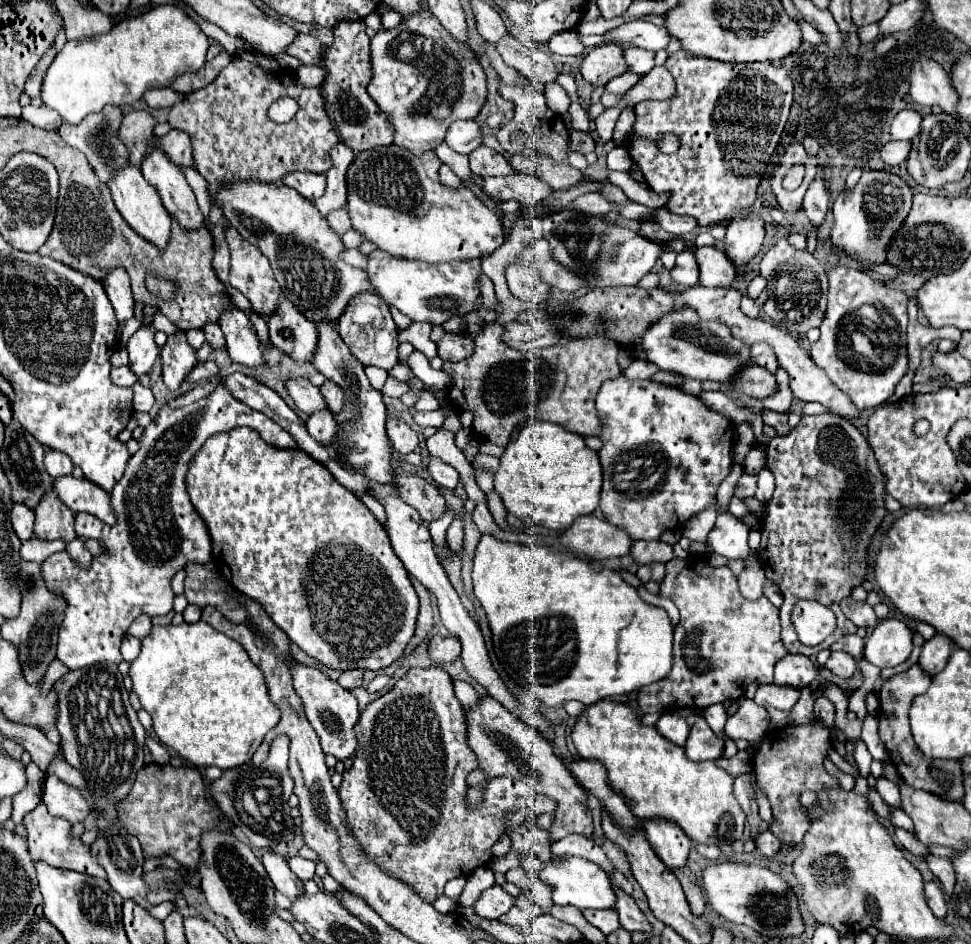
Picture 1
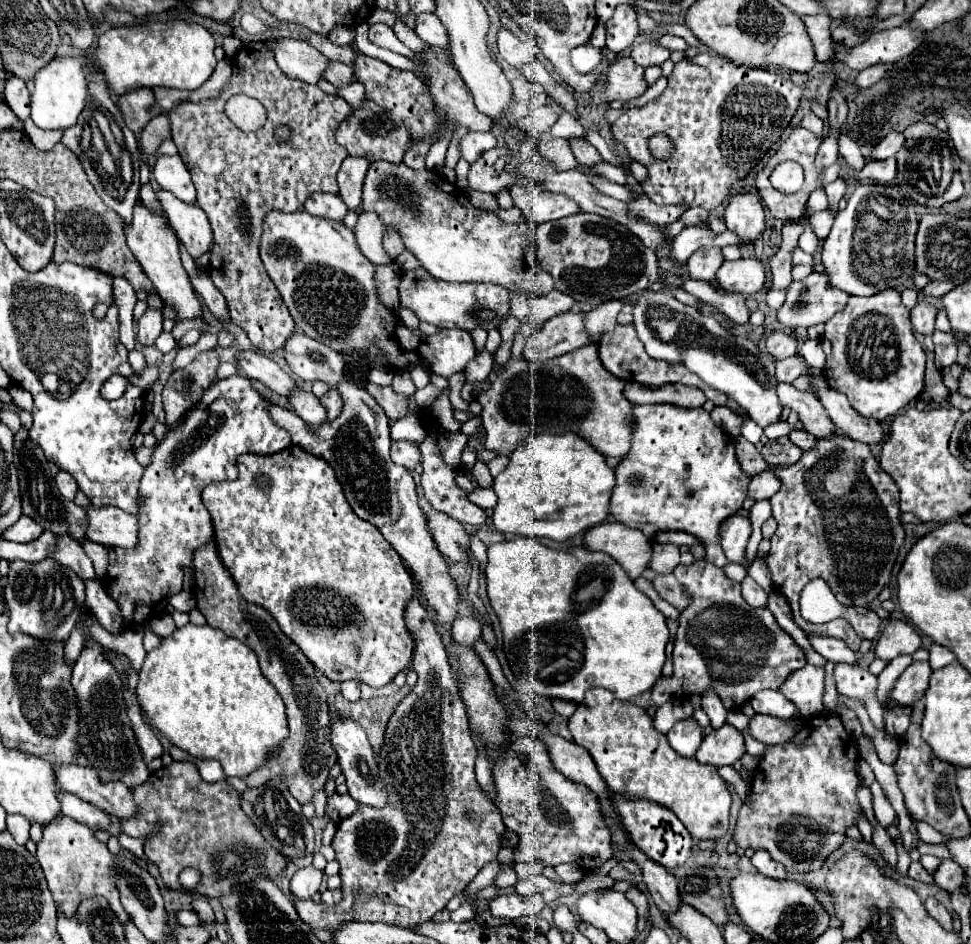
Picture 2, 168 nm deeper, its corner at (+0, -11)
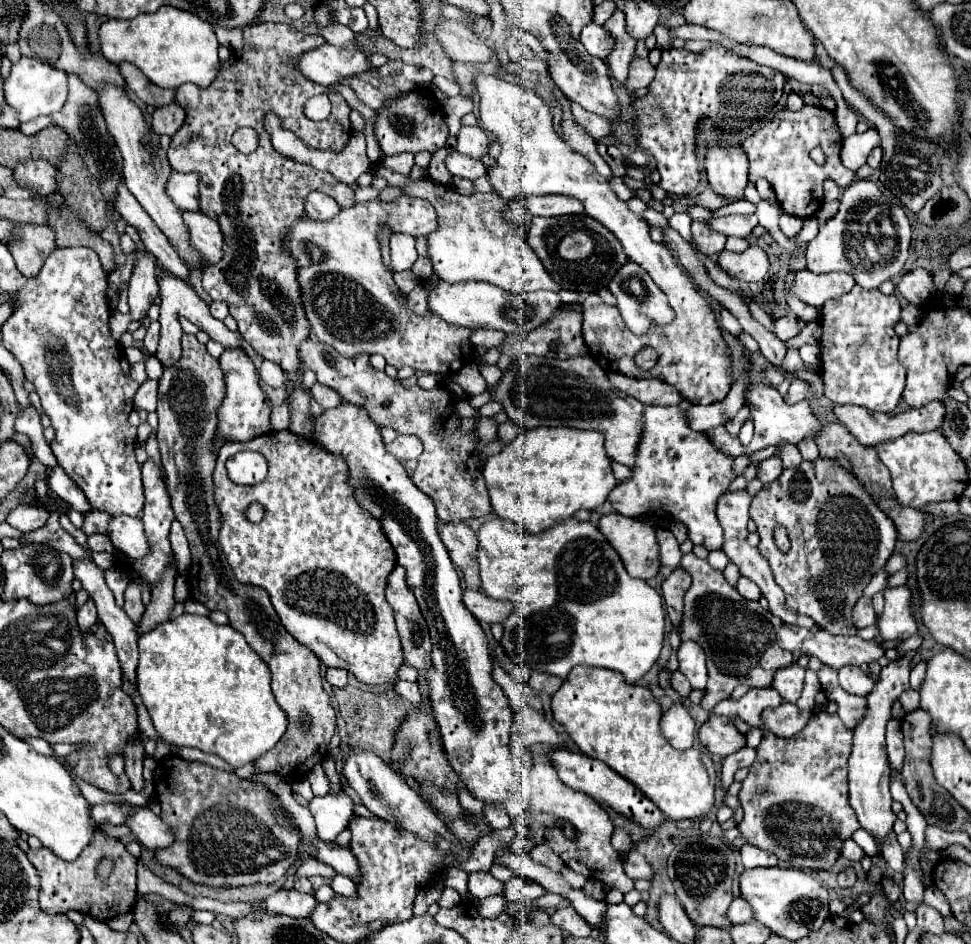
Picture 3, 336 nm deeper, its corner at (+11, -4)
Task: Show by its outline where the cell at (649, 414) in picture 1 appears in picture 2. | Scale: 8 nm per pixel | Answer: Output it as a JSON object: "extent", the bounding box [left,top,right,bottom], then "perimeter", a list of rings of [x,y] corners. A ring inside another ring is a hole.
{"extent":[610,403,750,541],"perimeter":[[[670,403],[632,405],[632,417],[630,451],[614,467],[616,485],[610,499],[610,517],[616,523],[644,531],[648,539],[662,531],[684,531],[700,541],[718,541],[720,523],[742,507],[750,481],[736,461],[736,443],[712,421],[704,407],[686,409]]]}

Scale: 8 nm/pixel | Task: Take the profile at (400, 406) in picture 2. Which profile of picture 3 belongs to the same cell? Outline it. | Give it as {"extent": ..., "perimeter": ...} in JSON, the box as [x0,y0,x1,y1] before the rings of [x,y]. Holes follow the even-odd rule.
{"extent":[301,338,507,522],"perimeter":[[[309,338],[305,344],[301,344],[301,360],[305,368],[311,368],[317,374],[321,384],[333,388],[345,402],[365,408],[369,418],[379,428],[389,426],[399,434],[413,434],[423,442],[425,450],[419,456],[413,484],[435,502],[441,522],[461,522],[467,518],[489,516],[493,512],[481,468],[485,460],[493,454],[499,454],[507,442],[495,438],[491,444],[485,444],[477,438],[475,430],[463,432],[461,418],[455,408],[457,404],[445,386],[423,390],[415,384],[407,388],[401,384],[401,380],[389,378],[383,370],[375,370],[369,364],[369,354],[347,358],[317,338]]]}

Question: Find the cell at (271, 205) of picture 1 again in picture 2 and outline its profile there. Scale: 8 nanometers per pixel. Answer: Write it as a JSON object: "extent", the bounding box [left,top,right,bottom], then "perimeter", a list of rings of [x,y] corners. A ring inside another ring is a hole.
{"extent":[260,211,476,377],"perimeter":[[[268,211],[262,223],[264,231],[260,237],[260,259],[276,289],[280,291],[294,323],[312,339],[328,345],[334,351],[362,351],[370,341],[386,351],[390,365],[396,369],[406,369],[408,365],[422,365],[430,373],[448,377],[452,373],[464,371],[466,363],[476,357],[476,347],[468,331],[450,329],[438,335],[420,339],[420,331],[408,331],[404,323],[386,311],[386,307],[376,297],[374,287],[374,265],[358,251],[354,241],[354,231],[344,227],[340,221],[314,217],[306,211],[286,213],[286,211]]]}

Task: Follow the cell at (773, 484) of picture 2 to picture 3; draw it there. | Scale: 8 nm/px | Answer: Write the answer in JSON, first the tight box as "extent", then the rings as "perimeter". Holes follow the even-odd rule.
{"extent":[757,456,783,484],"perimeter":[[[771,456],[767,460],[763,460],[757,468],[757,478],[763,482],[763,484],[769,484],[773,480],[779,478],[779,474],[783,472],[783,462],[779,456]]]}

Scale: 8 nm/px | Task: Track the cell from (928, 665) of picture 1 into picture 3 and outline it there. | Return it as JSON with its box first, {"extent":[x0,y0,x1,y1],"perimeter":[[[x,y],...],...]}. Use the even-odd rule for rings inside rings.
{"extent":[849,650,918,848],"perimeter":[[[918,650],[907,653],[905,658],[899,658],[895,662],[889,662],[879,672],[879,682],[875,684],[873,692],[867,696],[867,714],[861,724],[853,730],[853,752],[849,758],[849,800],[851,808],[857,814],[857,820],[863,830],[867,830],[877,846],[881,848],[881,842],[887,838],[887,834],[893,832],[895,814],[891,810],[891,794],[889,794],[889,764],[887,764],[887,750],[885,750],[885,724],[891,718],[891,704],[895,698],[901,696],[909,688],[909,672],[911,662]]]}

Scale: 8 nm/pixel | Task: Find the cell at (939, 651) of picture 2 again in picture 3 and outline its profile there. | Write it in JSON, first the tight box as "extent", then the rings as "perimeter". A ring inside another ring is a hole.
{"extent":[911,662,927,690],"perimeter":[[[919,662],[919,664],[911,670],[911,688],[913,688],[913,690],[919,690],[923,678],[925,678],[925,668],[927,668],[927,664],[925,664],[925,662]]]}

